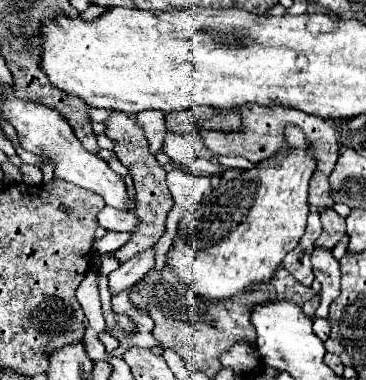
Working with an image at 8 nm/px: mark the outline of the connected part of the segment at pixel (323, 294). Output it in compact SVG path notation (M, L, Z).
M316 249L312 253L312 265L314 265L316 279L322 283L316 317L326 317L330 303L340 293L340 263L332 257L328 249Z

